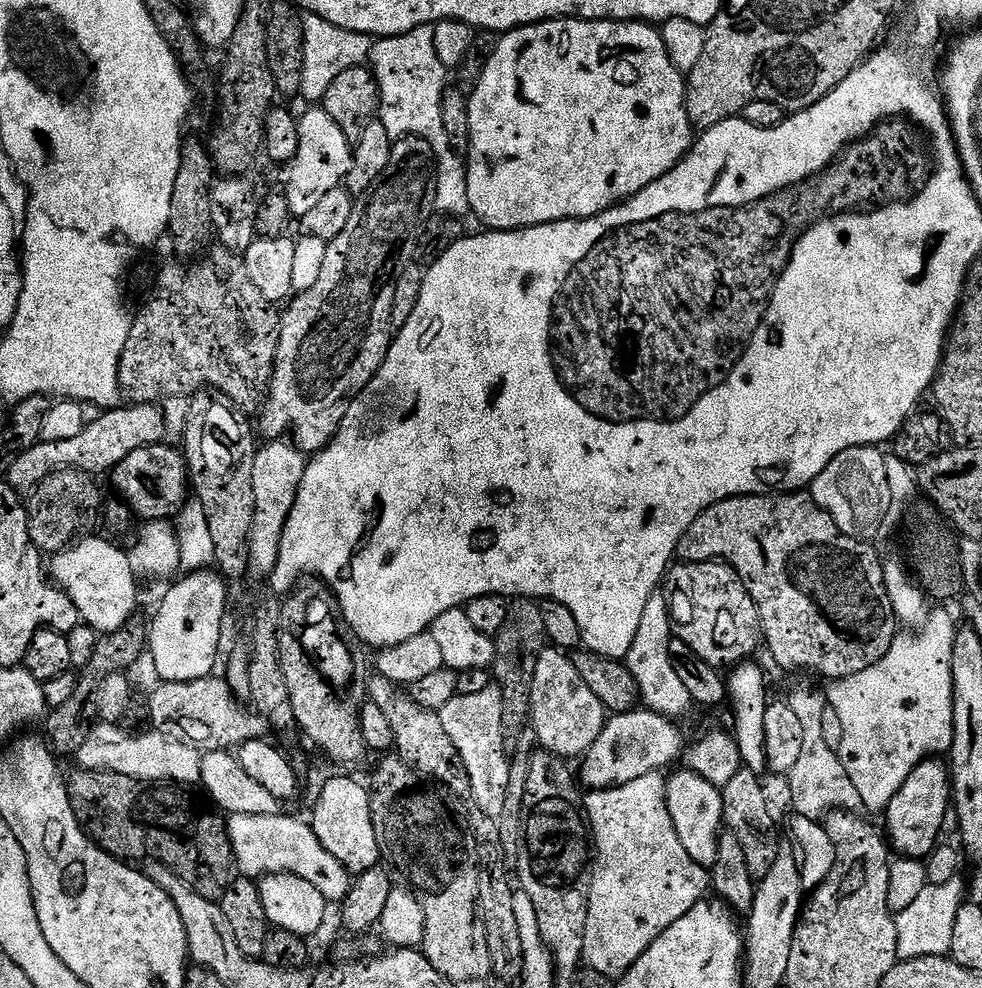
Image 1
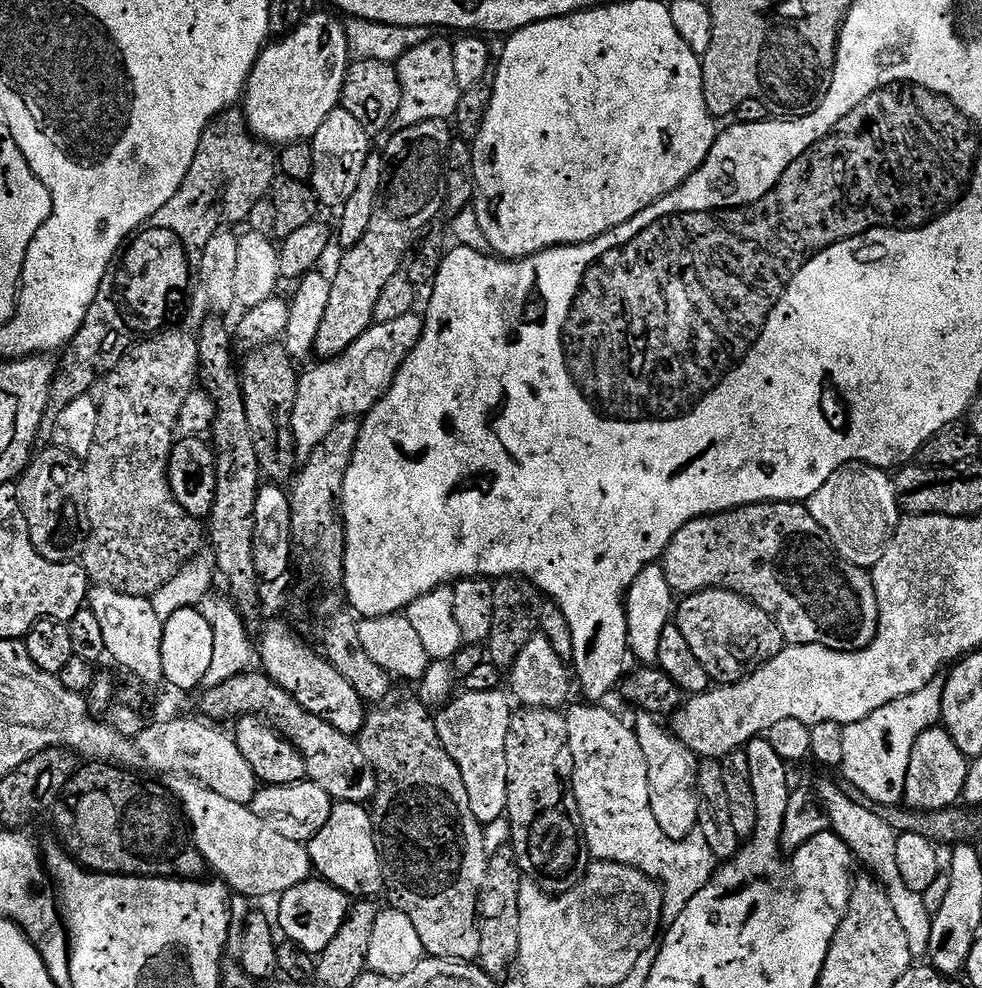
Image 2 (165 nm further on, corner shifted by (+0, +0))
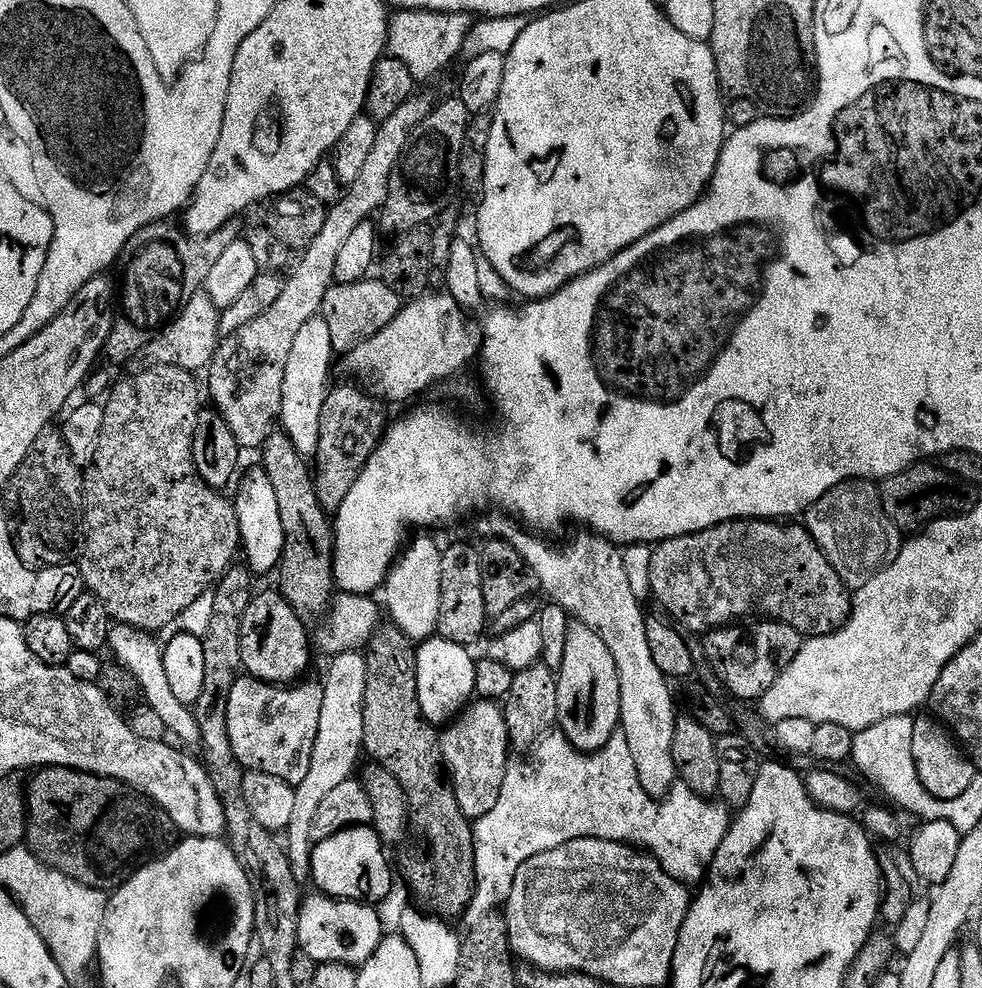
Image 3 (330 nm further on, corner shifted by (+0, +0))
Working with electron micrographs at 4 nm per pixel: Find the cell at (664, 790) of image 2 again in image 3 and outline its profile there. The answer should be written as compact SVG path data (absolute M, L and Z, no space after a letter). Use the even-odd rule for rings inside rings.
M496 515L500 516L484 516L477 522L476 532L484 536L480 538L495 538L512 544L514 550L522 554L539 587L540 584L544 587L547 599L562 606L573 621L594 629L606 644L606 650L610 650L620 683L620 728L626 734L626 742L630 742L638 782L648 796L667 797L678 782L671 749L678 711L672 701L673 685L669 677L658 670L650 655L650 642L646 642L646 615L640 609L642 602L630 590L623 551L591 530L577 531L580 533L569 544L559 548L556 544L547 544L543 535L518 526L511 515Z

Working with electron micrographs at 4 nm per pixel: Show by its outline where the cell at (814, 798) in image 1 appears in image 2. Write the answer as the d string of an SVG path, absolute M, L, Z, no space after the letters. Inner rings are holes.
M836 784L822 785L818 788L818 795L828 811L831 831L835 832L838 838L842 838L842 842L846 842L853 857L859 863L861 860L868 867L865 869L875 876L886 890L890 906L894 906L894 914L898 914L898 922L902 922L902 930L906 930L906 942L910 942L913 957L920 958L920 955L925 955L928 952L933 915L926 908L923 892L910 890L910 886L906 886L902 873L898 870L897 829L892 829L891 822L883 820L876 813L879 811L875 807L859 799L851 800Z

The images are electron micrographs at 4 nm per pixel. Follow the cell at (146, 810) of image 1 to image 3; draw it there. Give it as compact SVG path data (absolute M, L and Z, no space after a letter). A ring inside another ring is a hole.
M51 766L39 769L33 776L36 777L32 781L29 779L26 784L26 799L28 802L26 846L42 863L49 864L54 870L74 878L74 882L82 882L86 886L101 890L115 890L123 886L138 869L146 864L151 864L153 860L163 856L165 852L173 847L174 839L172 840L172 835L177 835L178 829L170 818L170 814L166 814L166 810L162 810L157 804L152 803L141 793L129 788L122 781L111 780L109 776L95 776L93 772L79 772L77 768L54 768Z

